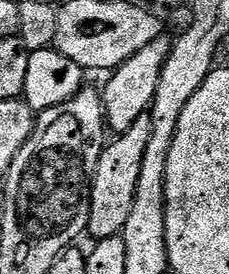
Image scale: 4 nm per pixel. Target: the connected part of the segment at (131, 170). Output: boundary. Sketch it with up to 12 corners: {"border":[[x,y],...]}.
{"border":[[151,119],[101,150],[91,187],[94,242],[127,227]]}

